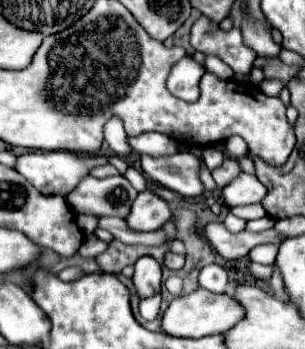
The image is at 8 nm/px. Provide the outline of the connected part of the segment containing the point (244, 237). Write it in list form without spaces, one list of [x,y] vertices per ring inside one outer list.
[[[208,223],[204,229],[204,237],[224,259],[240,259],[246,257],[250,249],[256,245],[266,245],[266,243],[280,245],[286,239],[274,229],[262,233],[250,233],[250,231],[230,233],[222,223]]]

